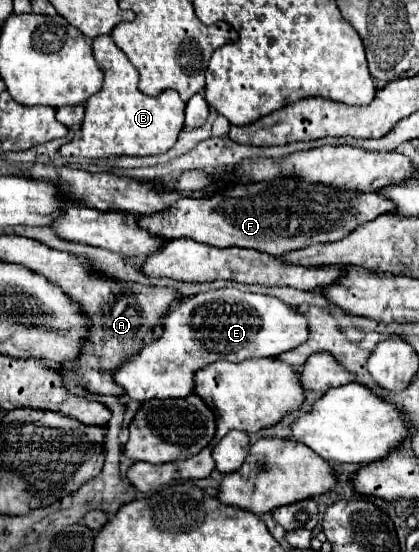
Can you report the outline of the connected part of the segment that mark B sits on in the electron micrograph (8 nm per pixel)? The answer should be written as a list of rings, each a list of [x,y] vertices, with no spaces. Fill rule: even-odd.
[[[110,36],[92,40],[92,54],[104,72],[104,86],[100,92],[86,100],[86,116],[80,136],[60,148],[60,154],[84,158],[110,158],[110,156],[152,156],[168,152],[184,128],[184,102],[174,90],[160,96],[146,96],[138,90],[138,72],[126,60],[122,50]]]

